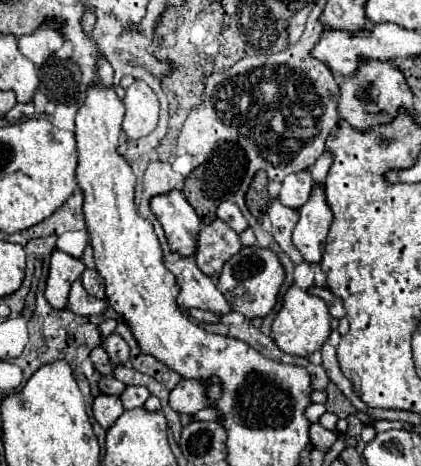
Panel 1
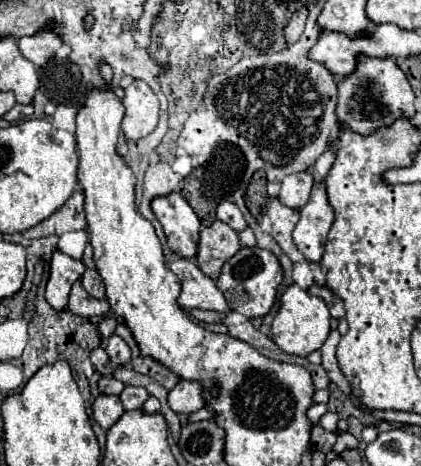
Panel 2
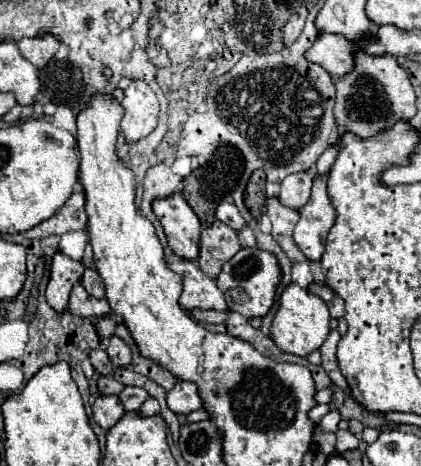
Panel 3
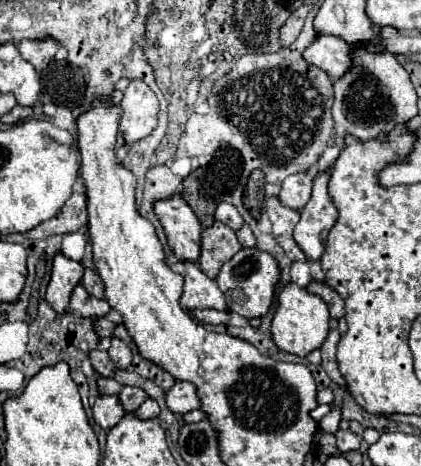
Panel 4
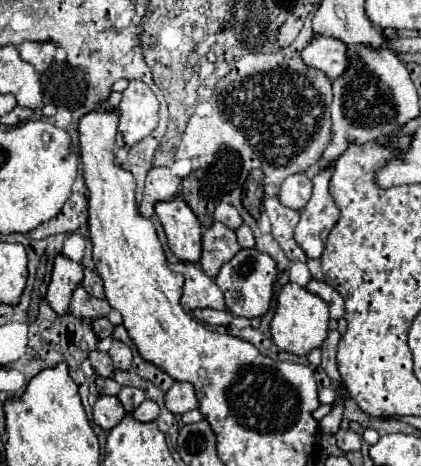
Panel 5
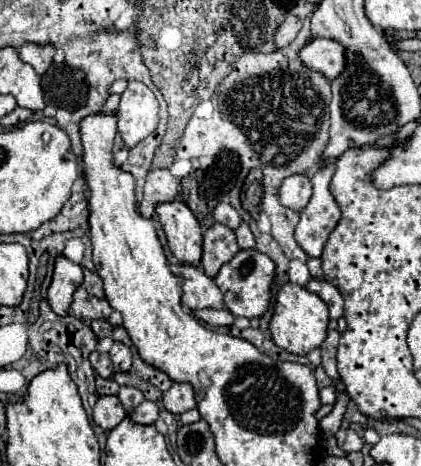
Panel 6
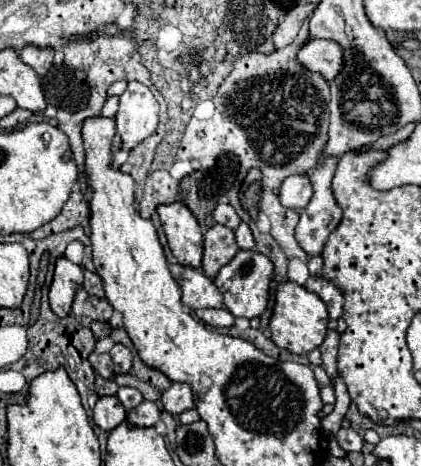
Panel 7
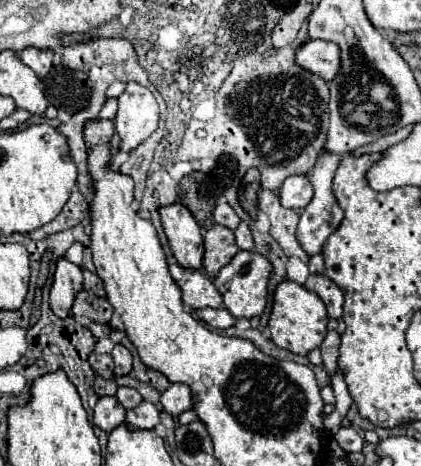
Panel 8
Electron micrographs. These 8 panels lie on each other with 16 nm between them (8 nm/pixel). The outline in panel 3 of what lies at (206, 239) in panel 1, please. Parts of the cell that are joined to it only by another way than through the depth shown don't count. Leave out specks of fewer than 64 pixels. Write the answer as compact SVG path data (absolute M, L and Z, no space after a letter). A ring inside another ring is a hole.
M216 220L212 226L204 228L200 234L198 266L206 276L214 280L218 278L222 264L228 262L240 248L242 246L238 242L238 234L224 222Z

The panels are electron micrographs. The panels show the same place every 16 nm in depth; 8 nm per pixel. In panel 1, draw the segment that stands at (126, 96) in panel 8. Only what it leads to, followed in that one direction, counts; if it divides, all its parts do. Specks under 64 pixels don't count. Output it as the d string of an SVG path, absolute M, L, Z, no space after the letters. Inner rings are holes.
M134 80L126 88L124 104L126 114L122 130L126 132L126 136L130 140L148 136L158 124L158 110L160 110L158 96L154 94L154 90L144 80Z

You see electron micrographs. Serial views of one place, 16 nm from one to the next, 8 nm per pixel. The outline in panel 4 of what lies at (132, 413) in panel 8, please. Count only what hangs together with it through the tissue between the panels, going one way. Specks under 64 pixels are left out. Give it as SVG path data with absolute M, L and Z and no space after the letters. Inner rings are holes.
M148 398L148 400L146 400L146 402L136 410L136 414L138 414L140 418L154 418L154 416L160 414L160 406L158 406L156 400Z

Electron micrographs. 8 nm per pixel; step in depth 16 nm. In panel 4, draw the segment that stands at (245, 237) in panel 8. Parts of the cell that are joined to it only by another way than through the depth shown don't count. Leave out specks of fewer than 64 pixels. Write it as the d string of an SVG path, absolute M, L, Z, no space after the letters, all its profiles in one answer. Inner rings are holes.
M244 224L236 234L238 234L238 240L240 240L240 244L244 248L254 248L256 246L256 238L254 238L254 234L252 234L252 230L250 230L248 224Z

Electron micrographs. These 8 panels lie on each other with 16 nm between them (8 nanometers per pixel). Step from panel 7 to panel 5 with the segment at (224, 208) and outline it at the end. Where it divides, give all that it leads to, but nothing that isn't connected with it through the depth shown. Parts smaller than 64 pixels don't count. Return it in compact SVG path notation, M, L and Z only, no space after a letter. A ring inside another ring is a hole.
M220 202L220 204L216 206L214 220L226 224L226 226L232 228L232 230L238 230L238 228L242 226L242 218L240 218L238 210L236 210L232 204L228 204L228 202Z

